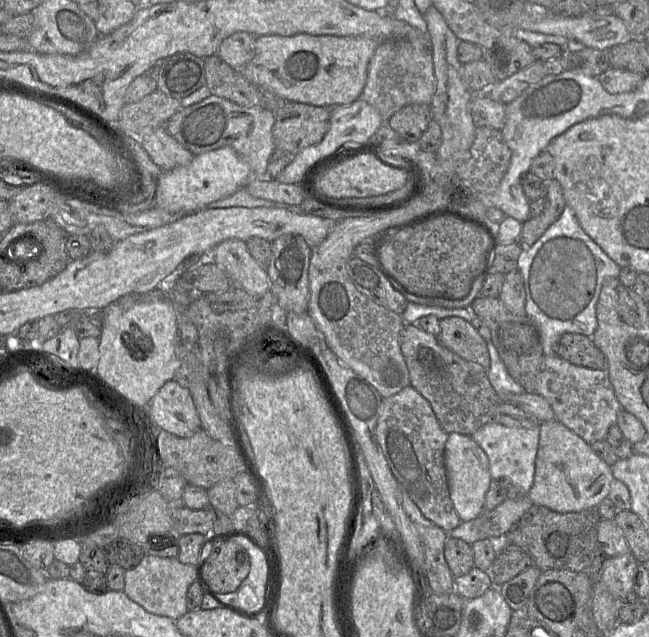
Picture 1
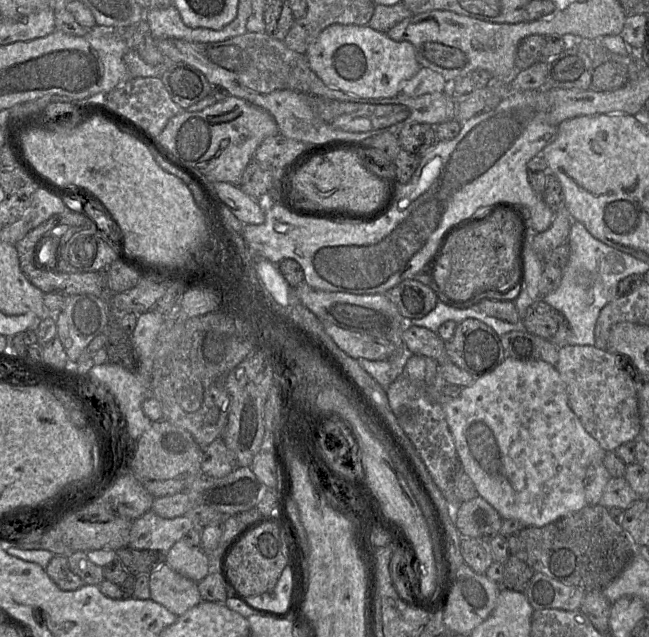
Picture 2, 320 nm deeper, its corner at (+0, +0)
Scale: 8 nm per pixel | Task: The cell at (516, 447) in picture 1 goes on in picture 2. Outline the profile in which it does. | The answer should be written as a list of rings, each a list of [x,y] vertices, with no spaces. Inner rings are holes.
[[[506,357],[492,372],[476,378],[470,386],[462,387],[461,394],[457,398],[446,400],[442,404],[442,408],[465,473],[472,480],[478,495],[491,504],[502,519],[517,520],[525,527],[542,527],[588,505],[585,497],[587,470],[593,463],[603,462],[606,451],[585,430],[579,418],[570,408],[566,385],[553,365],[542,360],[521,362],[514,358]]]

